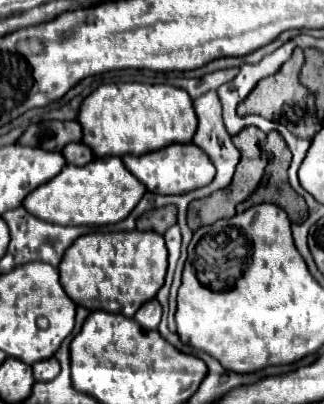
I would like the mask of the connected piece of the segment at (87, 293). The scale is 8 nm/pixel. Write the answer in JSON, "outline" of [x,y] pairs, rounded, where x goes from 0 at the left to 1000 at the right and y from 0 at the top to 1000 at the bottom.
{"outline":[[[485,574],[262,579],[225,599],[182,653],[188,703],[213,738],[275,767],[330,767],[410,787],[429,757],[491,723],[515,673],[509,594]]]}

